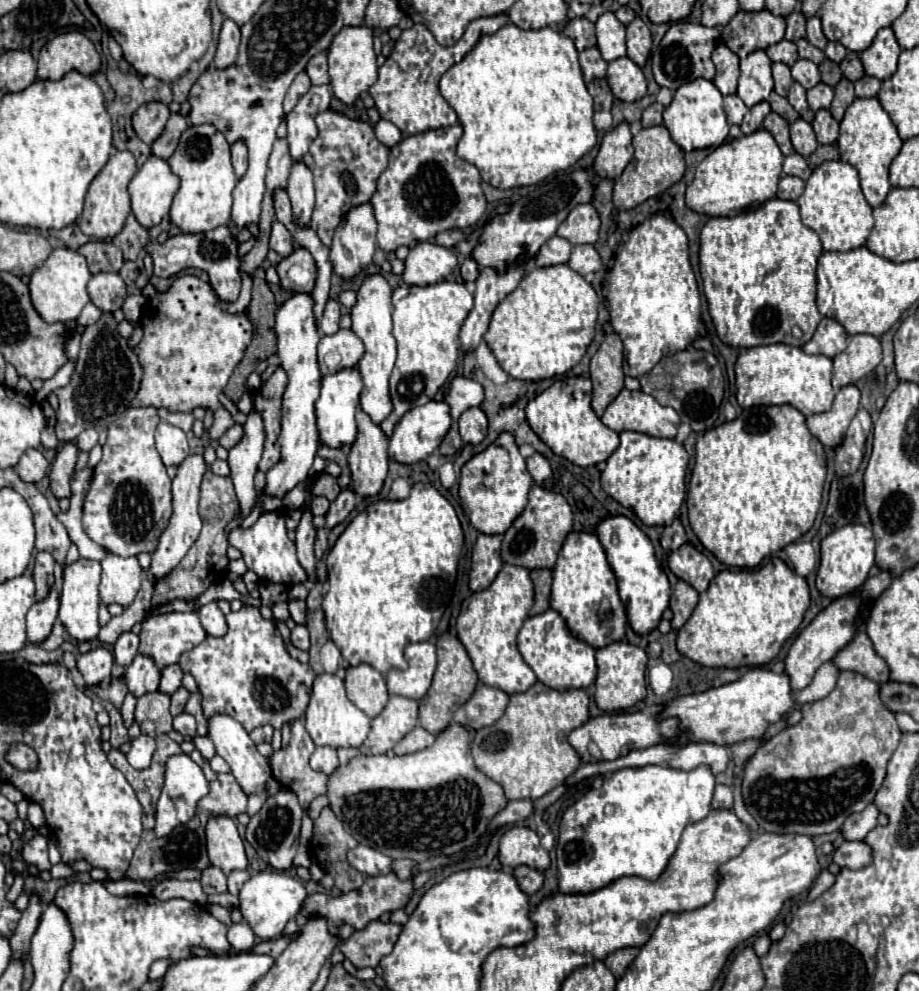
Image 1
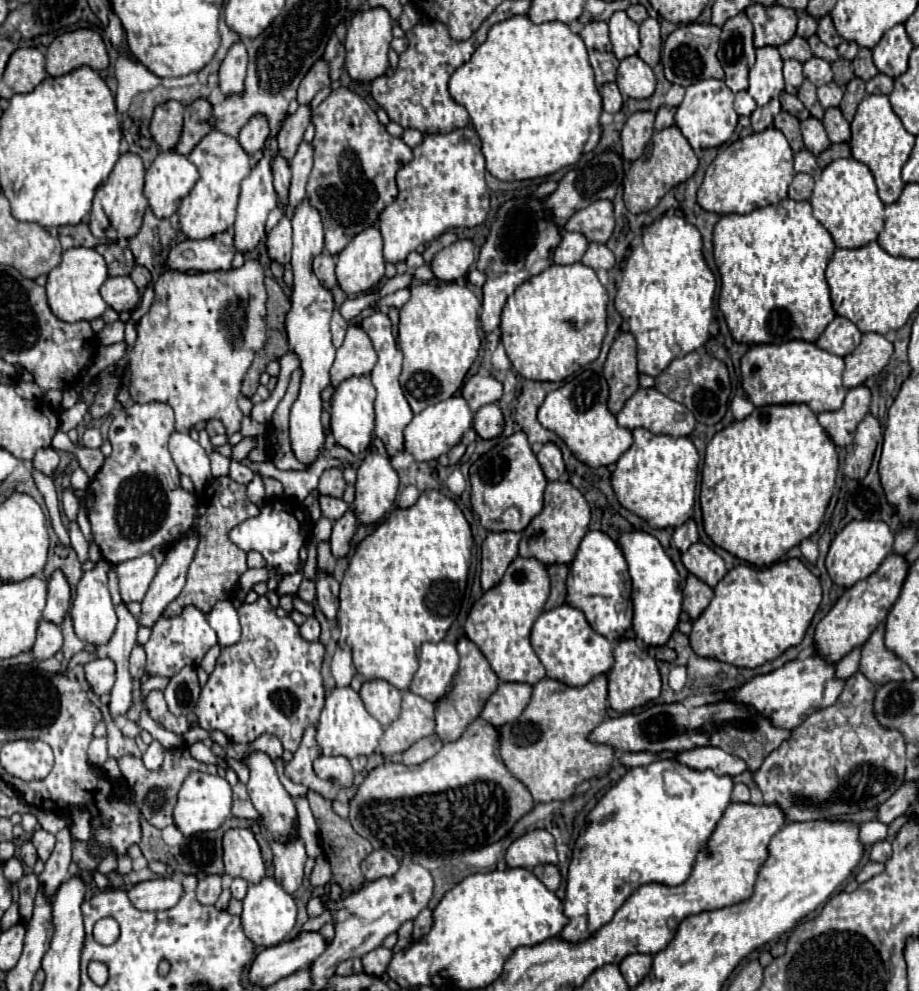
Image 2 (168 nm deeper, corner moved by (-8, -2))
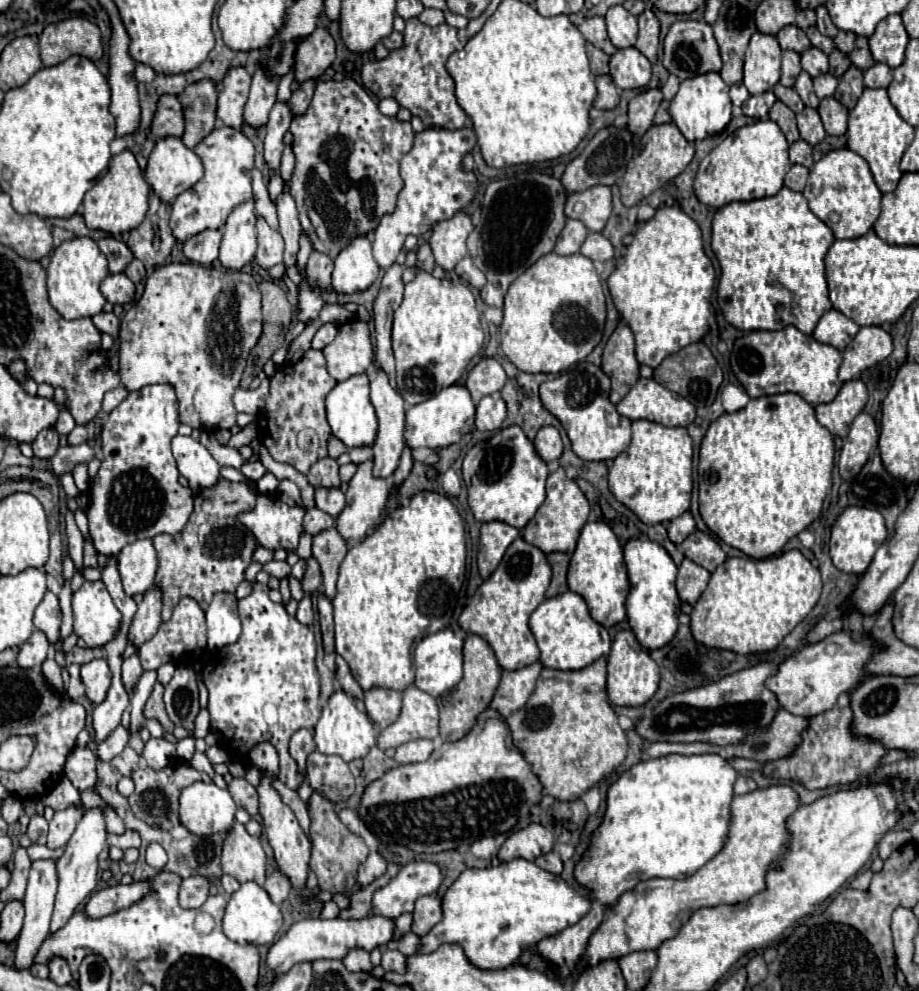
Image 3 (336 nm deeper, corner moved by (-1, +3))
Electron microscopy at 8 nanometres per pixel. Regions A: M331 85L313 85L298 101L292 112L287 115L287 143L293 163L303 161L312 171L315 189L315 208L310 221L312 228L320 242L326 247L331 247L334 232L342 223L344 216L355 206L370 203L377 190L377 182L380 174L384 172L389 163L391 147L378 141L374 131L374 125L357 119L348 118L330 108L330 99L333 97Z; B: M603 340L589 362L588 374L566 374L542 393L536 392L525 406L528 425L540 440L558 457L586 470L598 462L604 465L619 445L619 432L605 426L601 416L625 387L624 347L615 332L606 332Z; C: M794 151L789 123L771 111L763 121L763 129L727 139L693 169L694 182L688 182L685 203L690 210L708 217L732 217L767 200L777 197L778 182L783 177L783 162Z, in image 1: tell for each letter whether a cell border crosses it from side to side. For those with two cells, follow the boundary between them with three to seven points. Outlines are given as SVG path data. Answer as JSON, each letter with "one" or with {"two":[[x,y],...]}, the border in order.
{"A":{"two":[[329,108],[322,110],[314,118],[317,134],[309,143],[303,160]]},"B":{"two":[[588,374],[592,384],[590,405],[600,417]]},"C":{"two":[[763,129],[773,137],[784,157]]}}

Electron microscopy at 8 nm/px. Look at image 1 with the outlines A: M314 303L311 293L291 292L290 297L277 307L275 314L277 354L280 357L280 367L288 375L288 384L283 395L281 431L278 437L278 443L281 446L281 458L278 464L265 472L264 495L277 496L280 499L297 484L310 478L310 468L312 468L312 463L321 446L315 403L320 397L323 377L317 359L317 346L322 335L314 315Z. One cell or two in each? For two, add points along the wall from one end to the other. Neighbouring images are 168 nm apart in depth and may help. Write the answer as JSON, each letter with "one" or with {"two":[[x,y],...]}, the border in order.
{"A":"one"}

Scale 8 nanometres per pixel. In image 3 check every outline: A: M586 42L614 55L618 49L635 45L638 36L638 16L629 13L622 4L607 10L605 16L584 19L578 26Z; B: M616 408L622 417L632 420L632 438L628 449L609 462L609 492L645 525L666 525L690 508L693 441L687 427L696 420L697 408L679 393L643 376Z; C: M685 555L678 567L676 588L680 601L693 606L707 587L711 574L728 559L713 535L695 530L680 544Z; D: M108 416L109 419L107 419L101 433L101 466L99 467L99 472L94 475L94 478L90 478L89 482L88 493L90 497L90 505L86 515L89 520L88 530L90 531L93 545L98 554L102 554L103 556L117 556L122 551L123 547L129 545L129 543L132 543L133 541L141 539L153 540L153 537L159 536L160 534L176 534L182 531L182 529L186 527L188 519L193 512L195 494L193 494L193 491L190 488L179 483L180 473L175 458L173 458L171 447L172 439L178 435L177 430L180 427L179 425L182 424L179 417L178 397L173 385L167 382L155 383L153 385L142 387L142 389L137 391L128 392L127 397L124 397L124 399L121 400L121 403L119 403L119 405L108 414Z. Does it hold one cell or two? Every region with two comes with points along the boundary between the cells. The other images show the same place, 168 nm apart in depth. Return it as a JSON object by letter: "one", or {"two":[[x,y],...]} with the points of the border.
{"A":{"two":[[604,16],[609,41],[617,49]]},"B":{"two":[[632,421],[646,418],[655,422],[661,422],[667,426],[684,426],[686,428]]},"C":{"two":[[685,557],[700,564],[711,573]]},"D":"one"}

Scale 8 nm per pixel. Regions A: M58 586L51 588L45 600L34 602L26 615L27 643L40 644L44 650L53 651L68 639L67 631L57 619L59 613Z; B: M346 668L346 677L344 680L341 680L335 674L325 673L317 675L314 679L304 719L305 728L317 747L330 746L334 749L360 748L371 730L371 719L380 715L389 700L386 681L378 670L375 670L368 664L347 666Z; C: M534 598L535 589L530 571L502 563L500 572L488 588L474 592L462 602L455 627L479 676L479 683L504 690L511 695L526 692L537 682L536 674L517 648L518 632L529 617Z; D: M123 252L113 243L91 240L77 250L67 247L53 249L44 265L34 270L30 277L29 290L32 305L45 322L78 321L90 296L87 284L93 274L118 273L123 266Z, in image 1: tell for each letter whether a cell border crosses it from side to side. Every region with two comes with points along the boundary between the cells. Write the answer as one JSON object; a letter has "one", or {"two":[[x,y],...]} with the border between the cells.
{"A":{"two":[[58,620],[51,627],[51,632],[41,644]]},"B":{"two":[[343,680],[347,697],[370,719]]},"C":"one","D":{"two":[[77,251],[85,257],[87,268],[92,274]]}}

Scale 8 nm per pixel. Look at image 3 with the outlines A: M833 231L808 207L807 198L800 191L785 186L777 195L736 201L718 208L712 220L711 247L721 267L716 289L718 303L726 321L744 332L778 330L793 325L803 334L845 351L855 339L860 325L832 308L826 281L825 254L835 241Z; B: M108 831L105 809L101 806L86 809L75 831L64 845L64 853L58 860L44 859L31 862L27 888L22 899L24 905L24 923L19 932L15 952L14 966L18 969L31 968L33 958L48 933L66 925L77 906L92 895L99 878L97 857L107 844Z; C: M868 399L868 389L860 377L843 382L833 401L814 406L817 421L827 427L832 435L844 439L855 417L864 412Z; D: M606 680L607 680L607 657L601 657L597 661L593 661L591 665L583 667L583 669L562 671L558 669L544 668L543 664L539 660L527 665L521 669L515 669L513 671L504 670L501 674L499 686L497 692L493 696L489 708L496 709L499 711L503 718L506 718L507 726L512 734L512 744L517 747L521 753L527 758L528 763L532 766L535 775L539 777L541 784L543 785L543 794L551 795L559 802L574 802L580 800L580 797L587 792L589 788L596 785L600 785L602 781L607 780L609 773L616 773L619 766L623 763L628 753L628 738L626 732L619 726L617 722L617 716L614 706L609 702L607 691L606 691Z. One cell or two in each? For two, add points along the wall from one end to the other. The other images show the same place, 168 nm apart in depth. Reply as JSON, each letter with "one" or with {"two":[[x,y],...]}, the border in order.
{"A":{"two":[[831,308],[816,322],[812,334]]},"B":{"two":[[57,860],[55,864],[57,889],[49,922],[50,931]]},"C":"one","D":{"two":[[544,668],[539,673],[532,693],[526,702],[506,718]]}}

